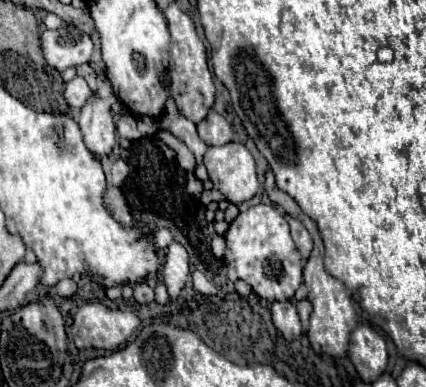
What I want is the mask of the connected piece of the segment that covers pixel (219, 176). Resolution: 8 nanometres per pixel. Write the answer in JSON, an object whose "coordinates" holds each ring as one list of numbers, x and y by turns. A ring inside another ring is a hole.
{"coordinates":[[240,142,210,146,204,154,204,166,214,188,226,194,232,204,246,202,258,192,254,158]]}

